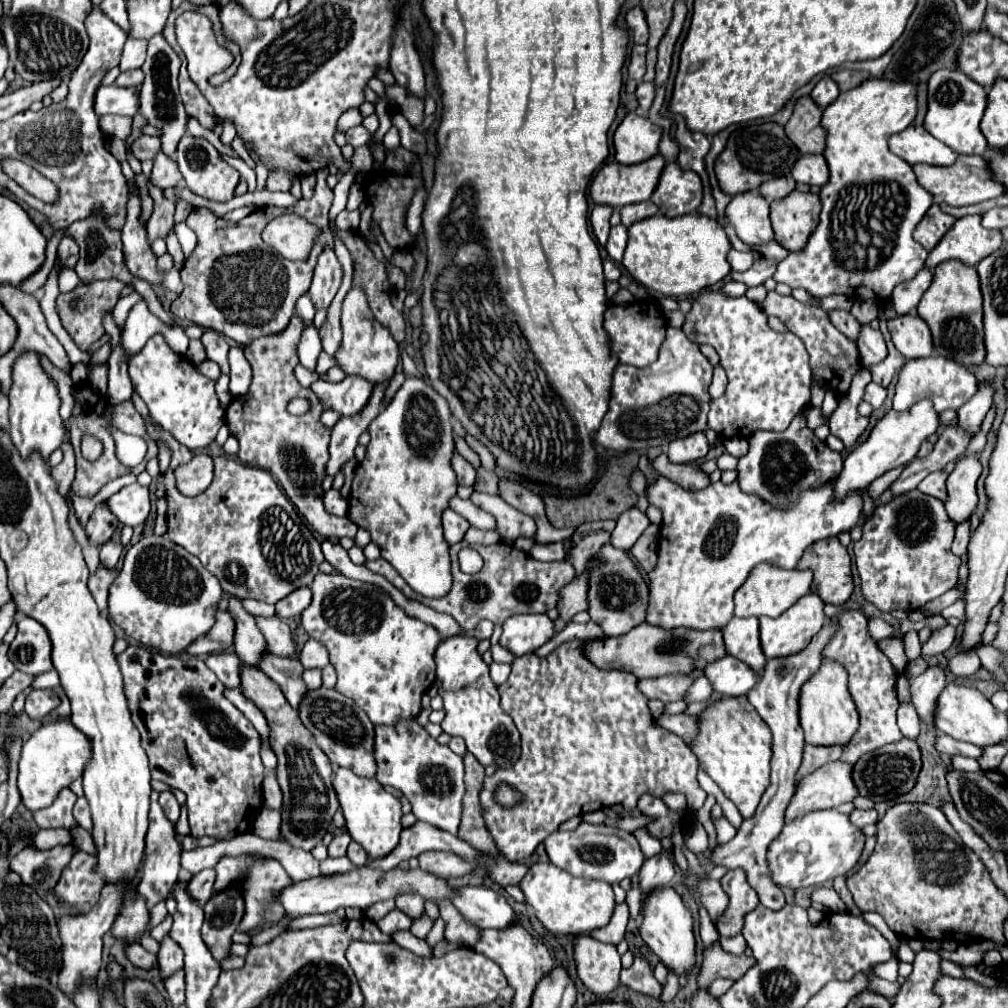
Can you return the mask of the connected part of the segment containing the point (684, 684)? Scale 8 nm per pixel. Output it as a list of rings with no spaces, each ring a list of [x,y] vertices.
[[[673,674],[673,676],[661,676],[661,678],[647,678],[639,682],[639,690],[647,698],[659,698],[665,704],[683,700],[687,696],[687,690],[691,688],[695,680],[683,674]]]

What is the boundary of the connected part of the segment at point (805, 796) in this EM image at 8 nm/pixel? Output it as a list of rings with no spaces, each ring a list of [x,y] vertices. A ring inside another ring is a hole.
[[[835,760],[811,776],[803,778],[787,806],[785,820],[795,820],[813,810],[837,808],[843,802],[857,798],[857,786],[853,782],[853,764]]]

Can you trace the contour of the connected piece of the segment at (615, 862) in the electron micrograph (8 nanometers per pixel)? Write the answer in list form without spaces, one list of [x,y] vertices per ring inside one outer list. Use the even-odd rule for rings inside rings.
[[[581,822],[571,832],[553,832],[545,840],[545,850],[549,854],[549,860],[561,870],[581,878],[605,880],[609,884],[617,884],[623,878],[631,878],[633,874],[641,870],[645,862],[645,856],[641,854],[641,848],[637,840],[633,838],[633,834],[621,832],[619,828],[613,828],[607,824]]]

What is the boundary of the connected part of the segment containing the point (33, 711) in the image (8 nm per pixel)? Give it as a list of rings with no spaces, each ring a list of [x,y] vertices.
[[[33,690],[27,696],[25,712],[31,720],[43,720],[49,712],[53,712],[59,706],[59,698],[51,690]]]

